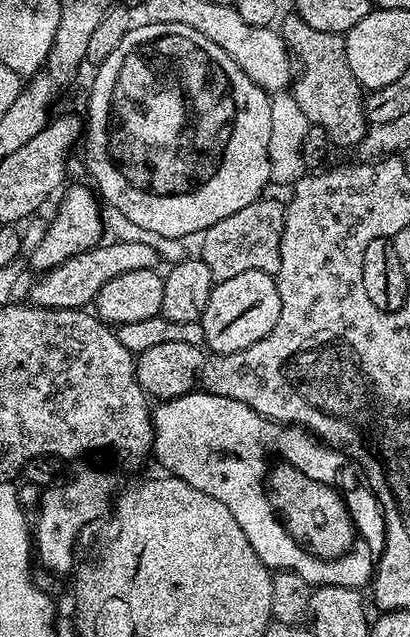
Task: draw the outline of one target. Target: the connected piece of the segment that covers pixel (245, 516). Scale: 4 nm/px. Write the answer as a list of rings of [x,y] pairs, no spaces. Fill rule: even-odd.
[[[192,390],[184,396],[162,401],[154,409],[153,417],[155,425],[153,456],[159,459],[159,464],[163,467],[162,471],[176,476],[179,480],[189,482],[189,486],[193,486],[193,490],[201,490],[205,494],[217,498],[217,502],[225,502],[225,506],[229,506],[229,510],[233,514],[233,518],[237,518],[237,526],[241,526],[241,530],[245,530],[245,538],[249,538],[249,546],[253,546],[253,550],[257,550],[257,558],[261,558],[261,562],[267,565],[268,569],[301,574],[301,578],[305,578],[305,582],[312,586],[328,584],[342,588],[362,589],[363,584],[372,583],[376,563],[385,546],[385,526],[387,524],[383,521],[383,510],[377,506],[374,499],[363,500],[369,496],[369,492],[362,483],[360,483],[361,485],[347,484],[344,488],[335,489],[333,485],[323,481],[323,464],[333,463],[336,453],[316,439],[306,428],[284,426],[273,420],[266,420],[245,402],[237,402],[233,398],[225,398],[202,390]]]

